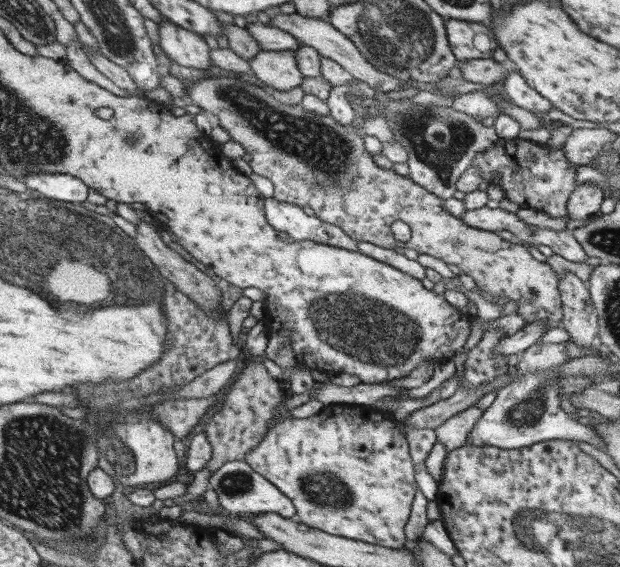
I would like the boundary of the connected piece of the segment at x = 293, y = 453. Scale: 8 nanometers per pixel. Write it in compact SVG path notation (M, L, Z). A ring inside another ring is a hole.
M329 404L305 418L282 419L269 427L260 444L244 457L247 465L270 482L295 506L302 524L339 537L381 545L404 547L404 525L418 489L408 444L389 412L373 406Z

